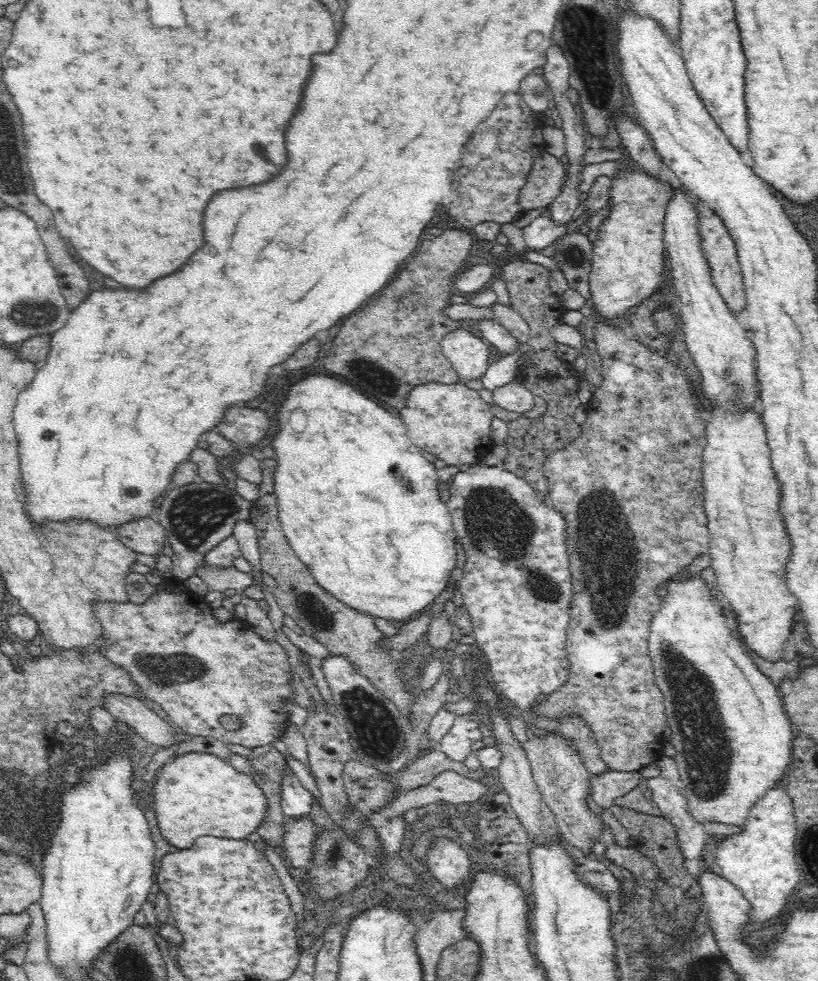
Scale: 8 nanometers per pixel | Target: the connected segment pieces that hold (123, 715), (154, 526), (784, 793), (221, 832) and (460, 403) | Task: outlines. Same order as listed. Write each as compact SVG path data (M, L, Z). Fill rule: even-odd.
M112 695L104 700L103 708L116 720L133 726L134 735L148 746L166 747L174 743L176 734L168 721L160 714L154 713L150 705L143 700L132 696Z
M154 516L138 517L113 528L117 537L135 553L150 558L162 553L167 543L165 528Z
M776 783L758 799L741 828L738 834L719 842L716 864L722 872L718 873L746 894L746 898L754 904L756 920L762 922L784 910L788 902L786 898L796 892L796 886L802 880L795 857L798 837L796 811L784 783Z
M205 752L184 753L157 772L150 792L162 837L178 849L192 848L200 836L243 840L258 832L267 816L267 797L250 776Z
M463 382L458 384L428 383L414 386L410 390L404 408L400 409L400 418L404 421L408 436L414 444L428 450L440 460L444 460L448 466L459 466L482 461L483 454L493 446L490 433L494 414L490 411L490 405L479 391L470 389Z

